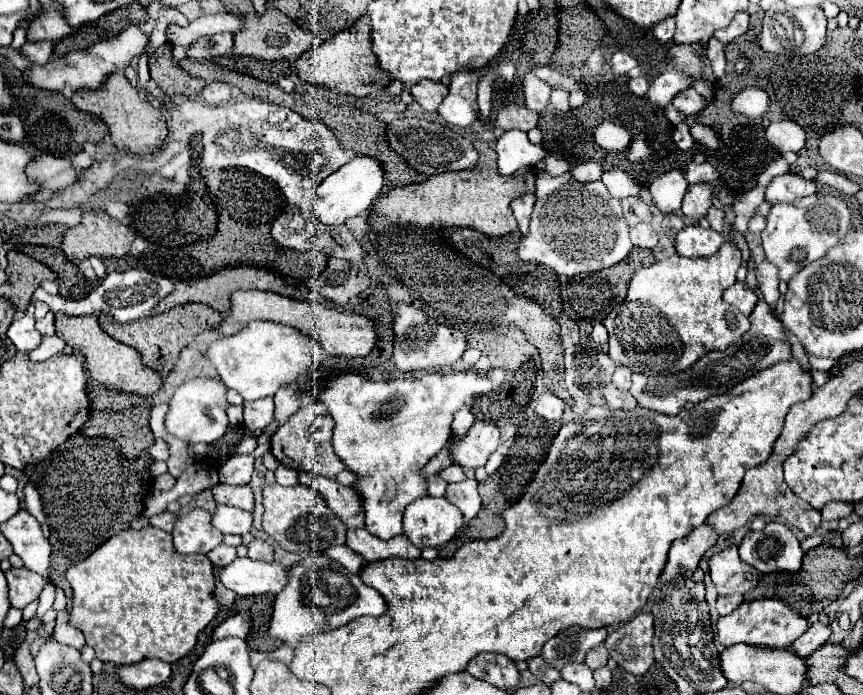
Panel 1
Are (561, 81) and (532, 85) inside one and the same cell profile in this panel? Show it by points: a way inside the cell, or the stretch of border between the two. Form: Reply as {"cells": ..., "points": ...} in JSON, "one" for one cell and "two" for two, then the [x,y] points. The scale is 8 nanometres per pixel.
{"cells":"two","points":[[534,71],[538,78],[544,80],[547,84],[549,84],[549,86],[551,86],[551,89]]}

